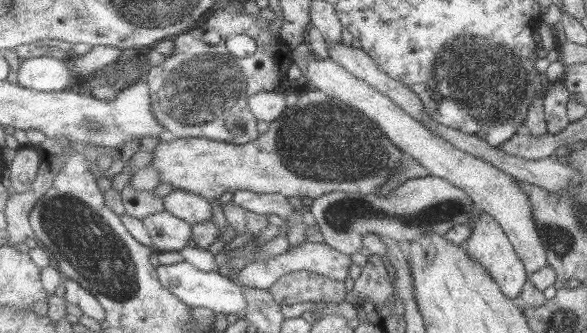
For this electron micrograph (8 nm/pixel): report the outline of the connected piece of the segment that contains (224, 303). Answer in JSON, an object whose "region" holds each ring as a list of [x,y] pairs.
{"region":[[[182,260],[170,265],[159,265],[157,272],[161,283],[178,298],[188,303],[188,306],[191,306],[191,308],[209,308],[217,313],[221,312],[224,315],[240,315],[241,313],[243,316],[245,314],[248,301],[244,296],[243,288],[218,271],[205,272],[204,270],[199,270],[193,264]]]}

